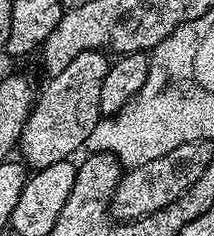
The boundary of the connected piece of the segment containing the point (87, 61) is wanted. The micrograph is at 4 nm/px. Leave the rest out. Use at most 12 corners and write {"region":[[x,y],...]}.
{"region":[[103,50],[39,88],[18,144],[29,168],[72,159],[102,118]]}

